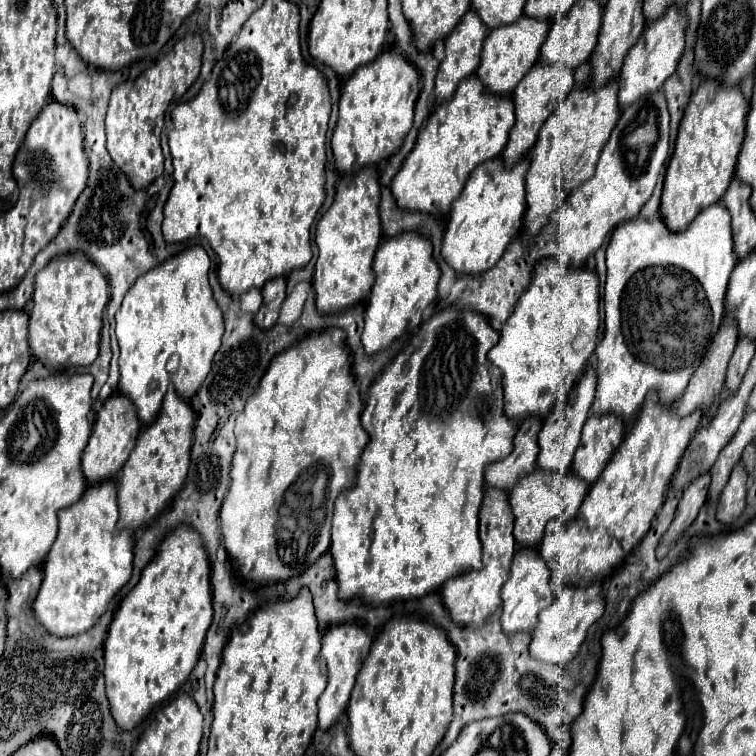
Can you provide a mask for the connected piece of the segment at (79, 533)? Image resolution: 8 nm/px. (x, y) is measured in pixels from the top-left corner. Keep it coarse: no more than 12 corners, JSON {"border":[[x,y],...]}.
{"border":[[117,485],[59,511],[33,603],[53,635],[89,631],[129,581]]}

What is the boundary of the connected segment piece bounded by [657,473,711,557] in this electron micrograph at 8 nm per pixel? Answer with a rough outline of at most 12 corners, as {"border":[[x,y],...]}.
{"border":[[711,475],[693,479],[683,489],[675,519],[659,549],[663,557],[695,521],[707,499]]}

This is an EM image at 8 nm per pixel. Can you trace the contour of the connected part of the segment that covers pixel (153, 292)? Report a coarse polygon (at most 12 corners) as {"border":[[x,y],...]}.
{"border":[[193,245],[115,315],[119,389],[145,425],[187,401],[225,325]]}

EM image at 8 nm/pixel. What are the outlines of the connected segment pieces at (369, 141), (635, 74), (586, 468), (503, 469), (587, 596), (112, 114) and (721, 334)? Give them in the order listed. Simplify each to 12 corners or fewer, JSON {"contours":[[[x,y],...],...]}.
{"contours":[[[397,49],[341,89],[331,137],[353,173],[399,151],[419,71]],[[671,5],[629,49],[619,105],[675,73],[687,15]],[[623,419],[585,421],[573,473],[589,485],[623,439]],[[541,419],[519,423],[513,451],[485,471],[491,487],[509,491],[537,467]],[[563,587],[531,633],[533,659],[567,665],[605,599]],[[185,35],[107,109],[107,151],[135,189],[163,173],[165,111],[197,79]],[[725,315],[685,395],[679,417],[707,409],[719,395],[739,337]]]}

